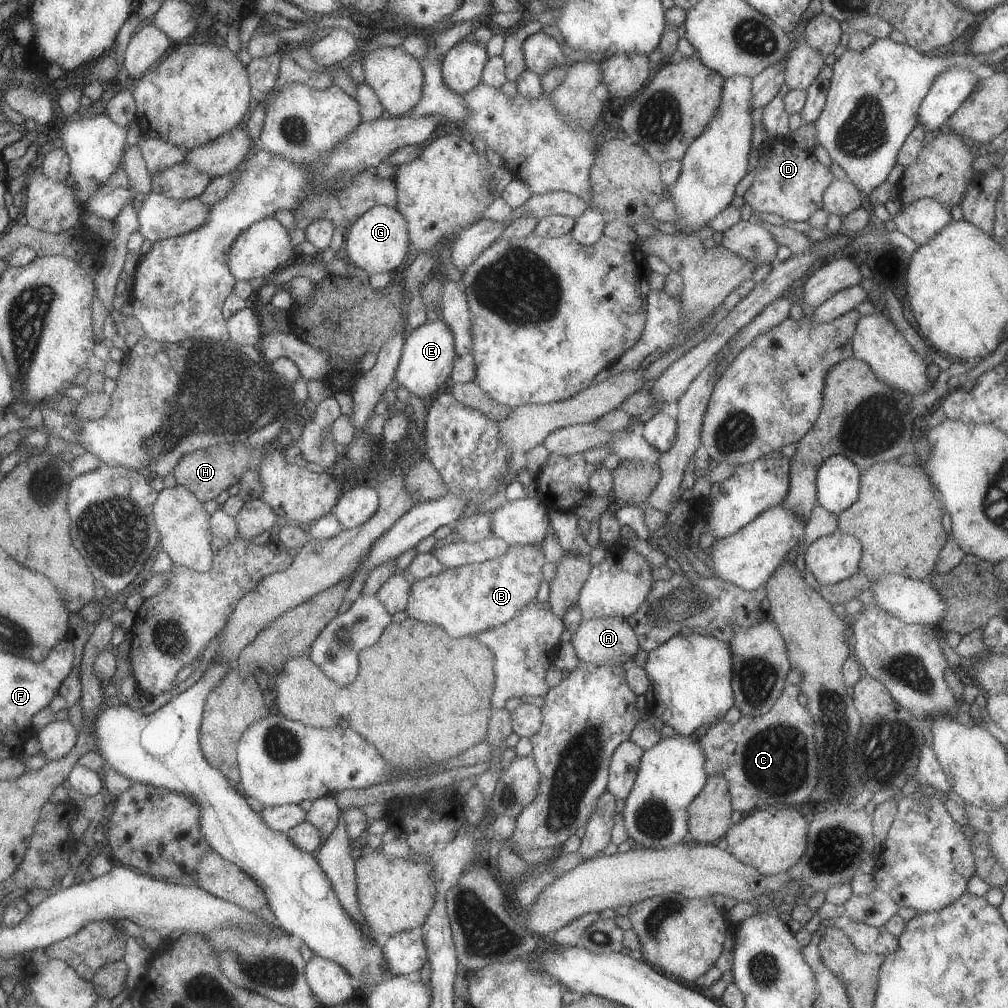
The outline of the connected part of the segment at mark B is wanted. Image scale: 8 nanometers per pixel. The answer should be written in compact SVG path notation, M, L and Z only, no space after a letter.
M507 545L507 550L499 556L485 560L479 564L472 563L459 567L447 568L435 576L427 576L421 580L412 580L405 612L408 618L425 622L425 624L439 624L451 638L459 636L476 636L477 632L484 632L518 617L519 612L527 605L531 598L536 598L537 588L541 584L541 566L546 564L542 550L536 545Z

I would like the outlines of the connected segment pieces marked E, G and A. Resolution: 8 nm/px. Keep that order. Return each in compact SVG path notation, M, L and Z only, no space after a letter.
M442 320L425 322L417 326L413 332L409 332L404 338L402 352L394 379L396 385L407 389L414 395L414 399L423 401L433 398L440 391L445 390L446 383L451 375L453 353L453 334Z
M373 206L349 225L345 236L345 252L351 263L367 275L382 274L395 270L405 260L409 248L407 222L393 207Z
M603 617L582 619L577 626L577 630L573 632L573 635L566 635L577 660L581 663L590 664L603 664L606 666L615 666L625 664L630 665L633 660L633 656L637 654L639 650L637 646L637 640L630 625L625 622L625 619L619 619L616 617Z

